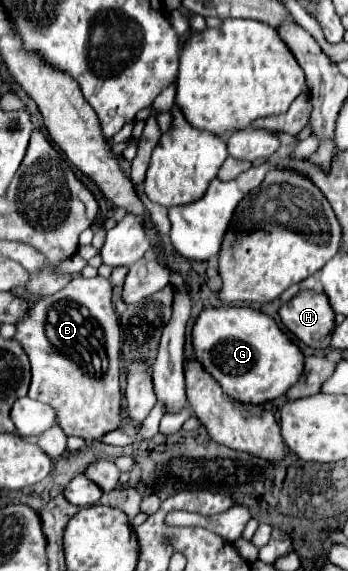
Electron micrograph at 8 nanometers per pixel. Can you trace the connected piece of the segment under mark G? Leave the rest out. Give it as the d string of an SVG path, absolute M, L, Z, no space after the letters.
M209 307L195 319L191 341L195 359L221 385L221 389L241 403L265 403L281 397L303 373L303 353L277 327L277 323L251 307Z

